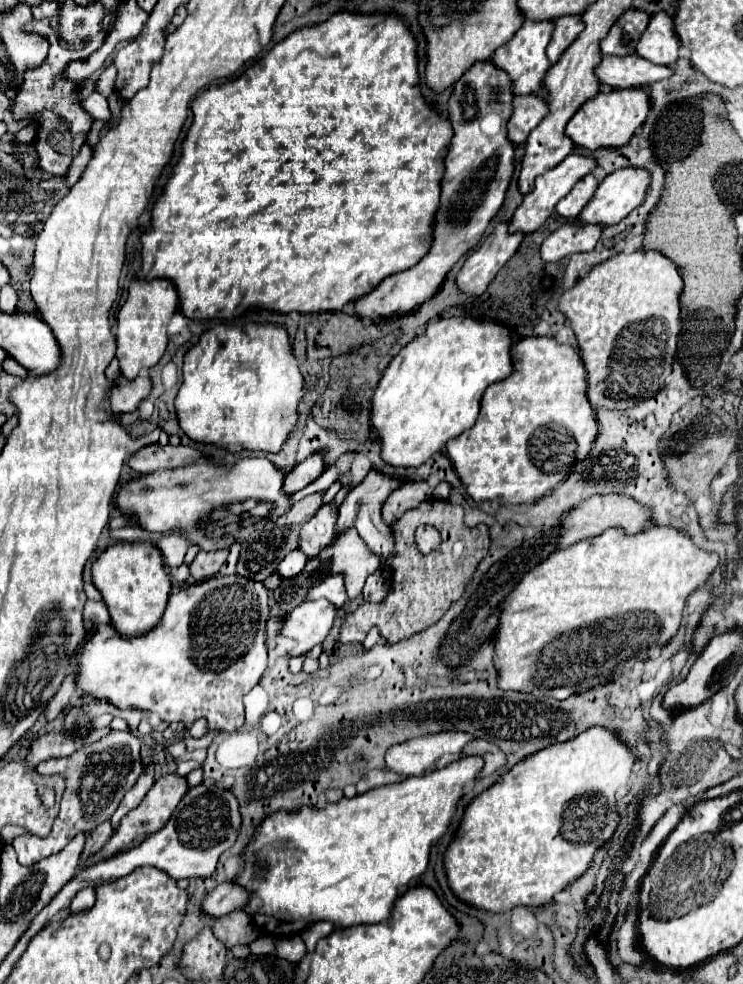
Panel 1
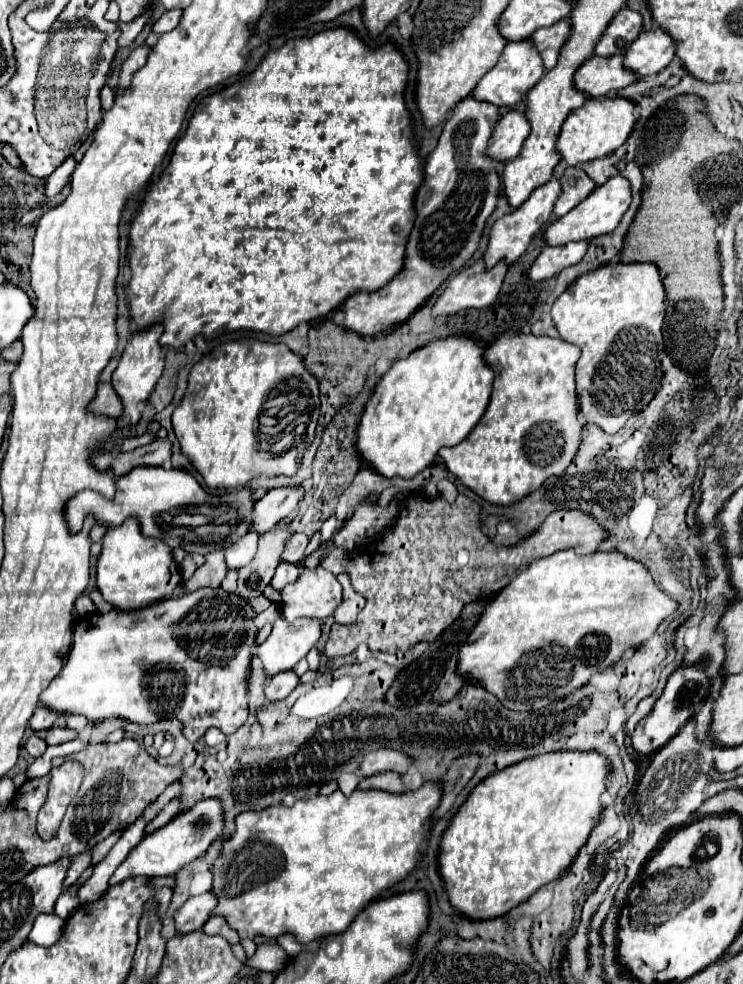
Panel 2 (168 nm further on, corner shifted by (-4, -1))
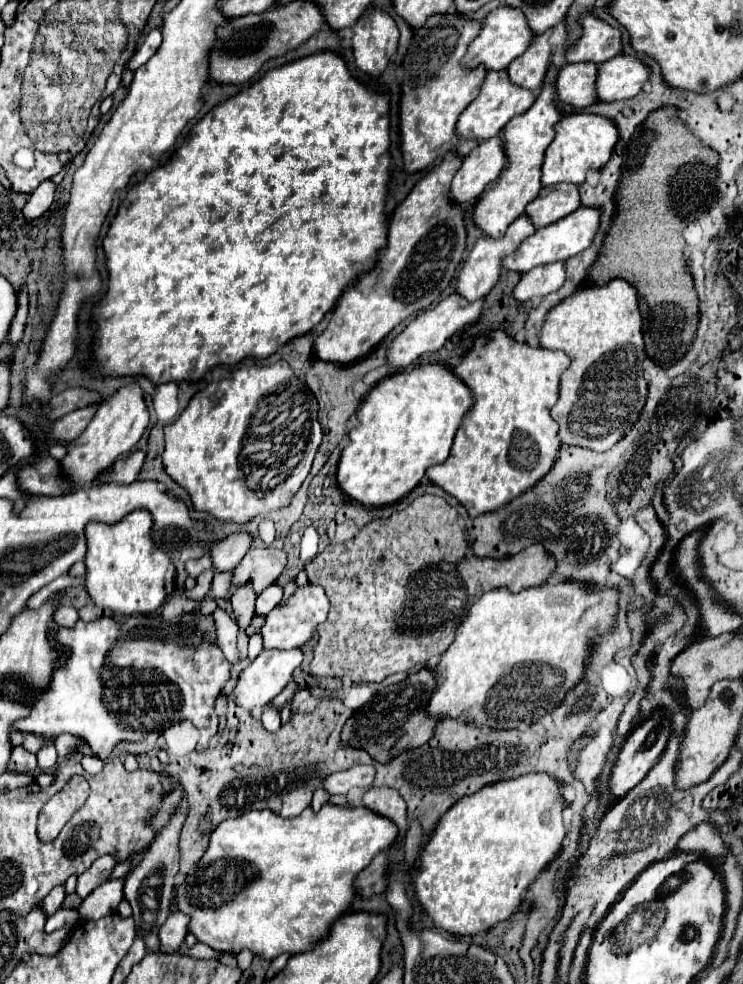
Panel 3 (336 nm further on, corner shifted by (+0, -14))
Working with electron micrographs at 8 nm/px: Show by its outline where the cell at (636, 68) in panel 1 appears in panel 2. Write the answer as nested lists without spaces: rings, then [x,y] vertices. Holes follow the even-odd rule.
[[[591,56],[589,62],[585,60],[573,78],[577,90],[585,92],[589,98],[611,96],[617,90],[633,84],[637,76],[623,66],[623,56]]]

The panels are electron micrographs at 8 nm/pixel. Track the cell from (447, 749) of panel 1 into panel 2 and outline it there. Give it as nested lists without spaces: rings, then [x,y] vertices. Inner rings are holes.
[[[381,748],[381,750],[373,750],[369,754],[365,754],[359,772],[361,776],[371,776],[371,774],[379,774],[379,772],[407,772],[409,768],[409,758],[405,758],[405,754],[397,754],[397,750],[389,750],[389,748]]]

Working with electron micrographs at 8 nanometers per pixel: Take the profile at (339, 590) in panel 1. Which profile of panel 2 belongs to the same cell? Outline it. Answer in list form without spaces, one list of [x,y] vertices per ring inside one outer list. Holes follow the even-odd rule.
[[[325,568],[303,570],[297,582],[281,590],[281,616],[287,622],[295,618],[317,618],[331,616],[341,602],[341,584]]]

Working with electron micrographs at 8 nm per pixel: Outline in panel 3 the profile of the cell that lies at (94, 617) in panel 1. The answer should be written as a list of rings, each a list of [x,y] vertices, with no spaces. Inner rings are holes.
[[[61,605],[61,607],[57,607],[53,619],[55,619],[55,623],[57,623],[59,627],[73,627],[73,625],[79,621],[79,613],[77,613],[77,609],[73,609],[73,607]]]

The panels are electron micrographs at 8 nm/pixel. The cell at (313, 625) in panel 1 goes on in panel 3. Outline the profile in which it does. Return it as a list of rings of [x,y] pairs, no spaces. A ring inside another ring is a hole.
[[[297,647],[297,649],[291,649],[291,651],[273,651],[273,649],[263,649],[257,659],[247,667],[243,669],[239,681],[237,681],[237,687],[233,689],[233,695],[235,695],[235,703],[245,707],[245,709],[259,709],[263,705],[267,705],[273,697],[277,697],[285,685],[291,681],[293,677],[293,671],[301,665],[303,661],[303,651]]]

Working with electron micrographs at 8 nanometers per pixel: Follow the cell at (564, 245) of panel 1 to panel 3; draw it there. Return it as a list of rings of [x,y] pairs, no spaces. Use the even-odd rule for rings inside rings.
[[[563,263],[539,265],[521,277],[513,295],[517,301],[531,301],[531,299],[539,299],[557,291],[563,283],[565,283]]]

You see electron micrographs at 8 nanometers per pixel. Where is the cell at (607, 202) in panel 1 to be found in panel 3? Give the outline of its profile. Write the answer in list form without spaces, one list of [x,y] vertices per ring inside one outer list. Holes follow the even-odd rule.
[[[579,207],[577,211],[573,211],[571,215],[559,219],[553,225],[547,225],[543,229],[537,229],[535,235],[531,235],[529,239],[525,239],[525,243],[521,243],[521,247],[517,249],[517,253],[507,255],[503,259],[503,267],[511,269],[511,271],[519,271],[519,273],[527,273],[533,267],[539,265],[547,265],[547,263],[555,263],[555,261],[567,261],[571,257],[575,257],[577,253],[585,251],[591,247],[597,229],[601,225],[601,207]]]

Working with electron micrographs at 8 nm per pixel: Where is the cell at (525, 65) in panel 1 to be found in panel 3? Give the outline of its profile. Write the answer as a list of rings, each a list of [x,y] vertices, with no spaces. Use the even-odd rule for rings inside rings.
[[[489,71],[479,95],[461,113],[457,121],[457,135],[465,139],[481,139],[481,141],[491,139],[509,123],[511,117],[525,113],[533,105],[533,101],[535,101],[535,95],[529,89],[523,89],[511,83],[507,71]]]

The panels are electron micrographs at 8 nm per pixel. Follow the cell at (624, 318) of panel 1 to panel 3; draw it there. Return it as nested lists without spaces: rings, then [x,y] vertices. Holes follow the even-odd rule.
[[[613,279],[607,285],[587,285],[553,307],[541,329],[541,347],[561,349],[571,357],[569,369],[561,375],[561,395],[551,409],[559,423],[563,445],[579,445],[593,451],[611,449],[639,419],[647,401],[647,381],[643,377],[643,359],[647,359],[643,343],[643,317],[639,311],[639,295],[625,279]]]

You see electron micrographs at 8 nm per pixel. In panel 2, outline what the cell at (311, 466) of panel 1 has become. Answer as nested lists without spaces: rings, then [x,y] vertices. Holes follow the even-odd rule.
[[[275,488],[269,490],[259,502],[253,506],[253,518],[249,522],[249,530],[257,534],[267,534],[275,528],[275,524],[285,518],[291,510],[297,508],[303,498],[303,488]]]

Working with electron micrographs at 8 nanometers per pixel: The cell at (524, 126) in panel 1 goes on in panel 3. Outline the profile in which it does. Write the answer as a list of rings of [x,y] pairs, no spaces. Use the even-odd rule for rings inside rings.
[[[487,139],[479,143],[467,157],[451,183],[451,197],[457,203],[471,203],[483,193],[483,189],[501,175],[505,169],[507,155],[503,141]]]

